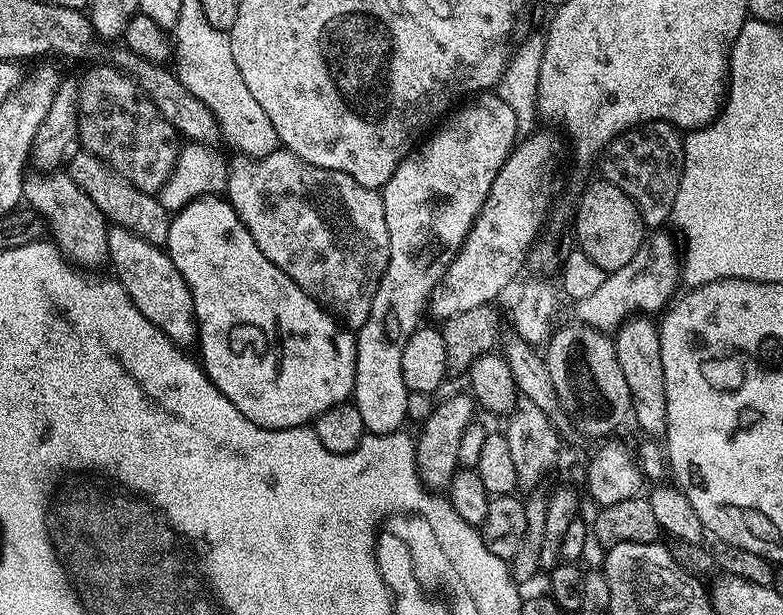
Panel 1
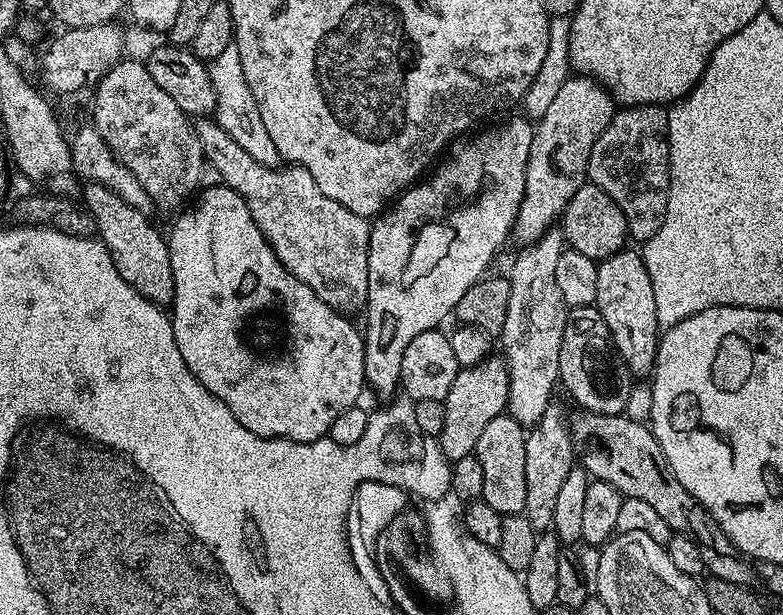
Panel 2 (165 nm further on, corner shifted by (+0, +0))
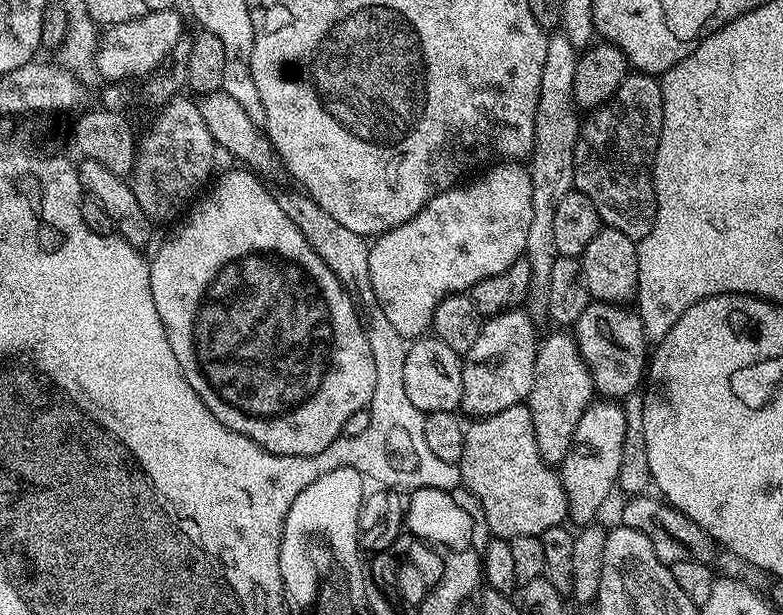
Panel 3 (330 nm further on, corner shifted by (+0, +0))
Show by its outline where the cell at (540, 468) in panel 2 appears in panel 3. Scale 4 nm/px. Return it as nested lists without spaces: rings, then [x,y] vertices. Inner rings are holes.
[[[564,330],[539,341],[536,349],[534,382],[527,398],[528,409],[534,418],[534,438],[538,440],[538,454],[545,463],[559,466],[572,445],[574,430],[588,405],[593,403],[592,375],[582,358],[575,339]]]

